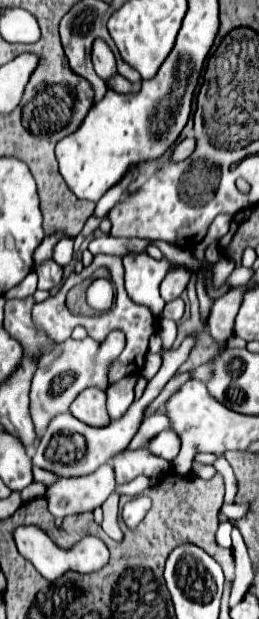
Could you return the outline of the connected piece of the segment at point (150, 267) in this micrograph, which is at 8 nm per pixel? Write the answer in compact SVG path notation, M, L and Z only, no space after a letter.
M126 254L126 292L137 304L148 306L153 314L163 314L165 306L159 293L162 276L170 268L166 258L154 260L148 254Z

